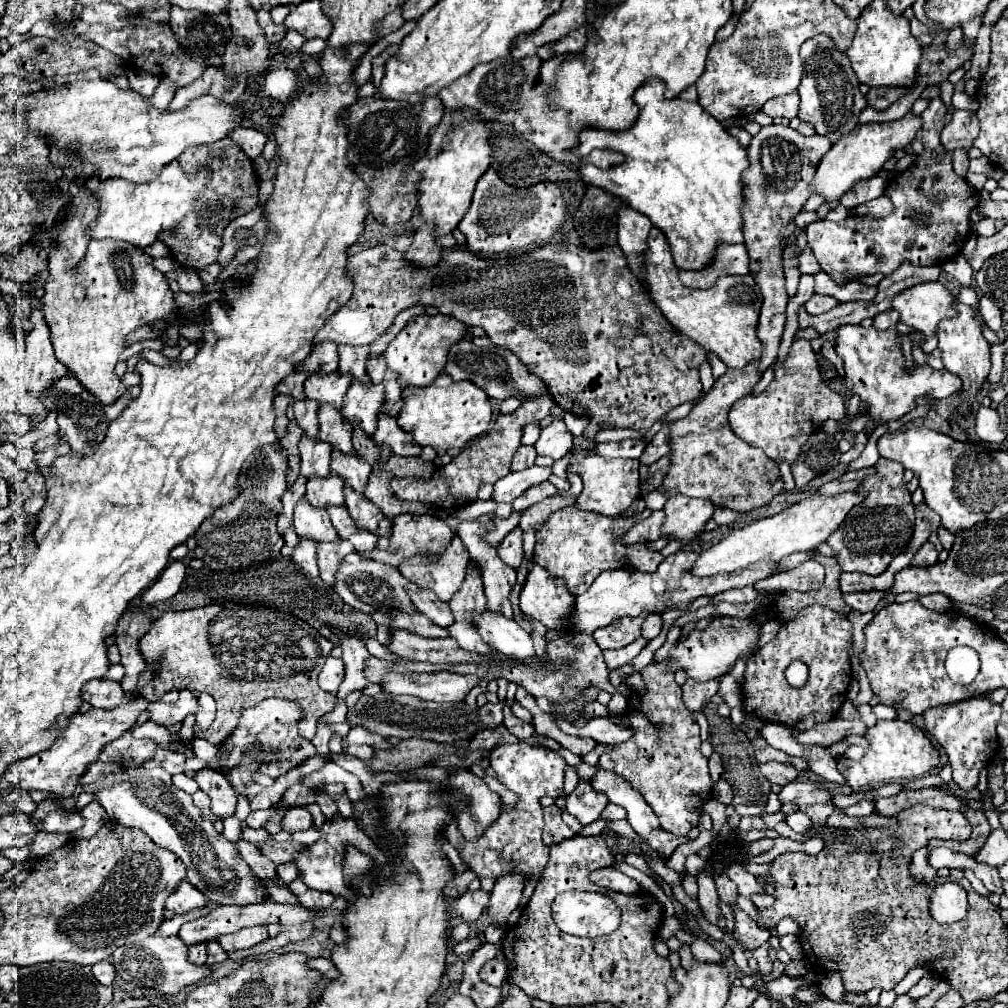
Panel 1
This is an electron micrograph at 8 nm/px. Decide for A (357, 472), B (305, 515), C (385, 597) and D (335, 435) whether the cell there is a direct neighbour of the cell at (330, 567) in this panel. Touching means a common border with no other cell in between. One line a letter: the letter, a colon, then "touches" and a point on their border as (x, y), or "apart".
A: apart
B: touches (329, 542)
C: touches (338, 566)
D: apart

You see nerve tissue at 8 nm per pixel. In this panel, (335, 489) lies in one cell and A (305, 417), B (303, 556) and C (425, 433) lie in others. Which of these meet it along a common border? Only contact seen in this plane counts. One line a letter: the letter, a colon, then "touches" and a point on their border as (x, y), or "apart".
A: apart
B: apart
C: apart

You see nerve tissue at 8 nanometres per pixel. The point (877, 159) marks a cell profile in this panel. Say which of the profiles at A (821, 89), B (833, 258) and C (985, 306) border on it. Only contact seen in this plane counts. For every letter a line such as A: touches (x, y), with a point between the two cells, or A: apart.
A: touches (845, 133)
B: touches (920, 128)
C: apart

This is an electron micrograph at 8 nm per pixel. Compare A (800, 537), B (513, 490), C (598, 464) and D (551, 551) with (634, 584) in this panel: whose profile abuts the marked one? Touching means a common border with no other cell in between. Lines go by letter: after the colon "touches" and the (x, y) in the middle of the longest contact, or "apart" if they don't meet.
A: touches (727, 572)
B: apart
C: apart
D: touches (616, 569)

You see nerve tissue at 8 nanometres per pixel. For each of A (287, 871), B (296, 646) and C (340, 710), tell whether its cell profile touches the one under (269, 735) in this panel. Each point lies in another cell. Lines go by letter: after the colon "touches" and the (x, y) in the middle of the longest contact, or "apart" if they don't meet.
A: apart
B: touches (263, 700)
C: apart

